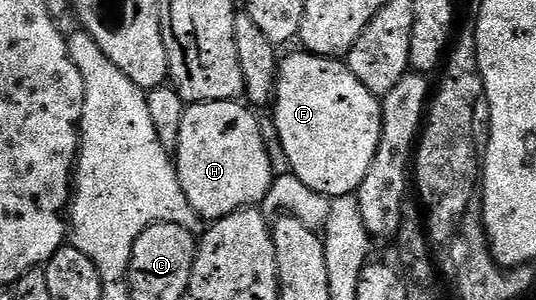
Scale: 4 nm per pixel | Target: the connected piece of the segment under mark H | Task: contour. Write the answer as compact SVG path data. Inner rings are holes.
M240 100L199 101L190 104L185 110L175 150L177 178L183 187L183 195L187 195L187 203L191 203L191 207L195 207L195 211L206 222L218 221L240 209L260 206L273 185L273 161L269 158L269 149L261 134L261 125L252 112L256 113Z

